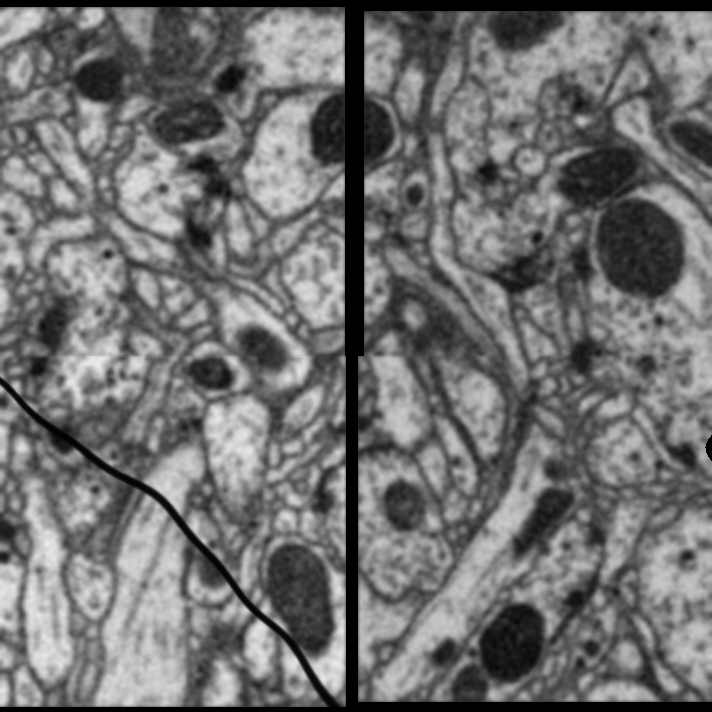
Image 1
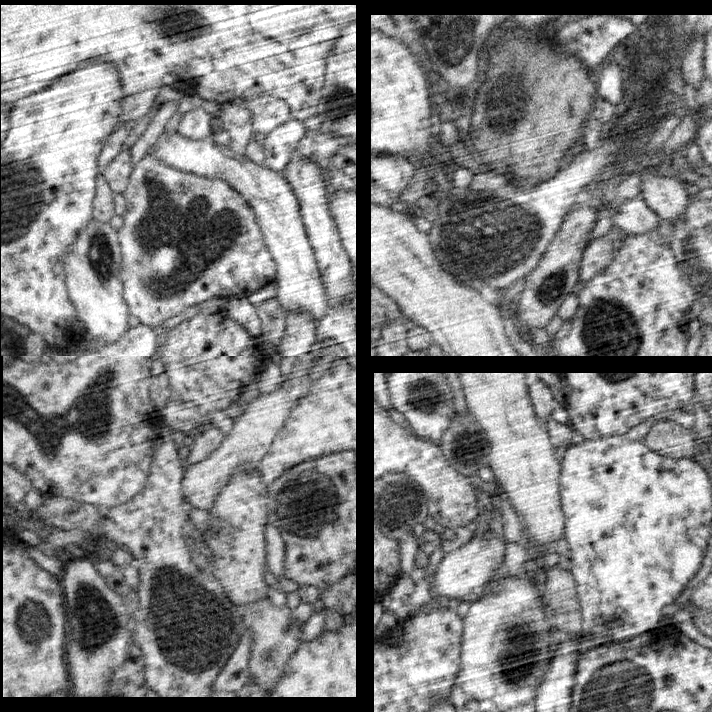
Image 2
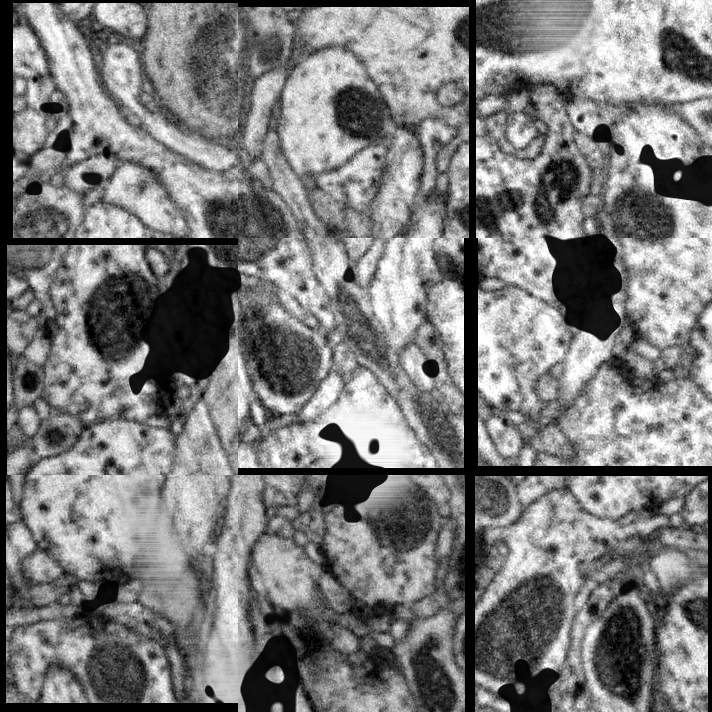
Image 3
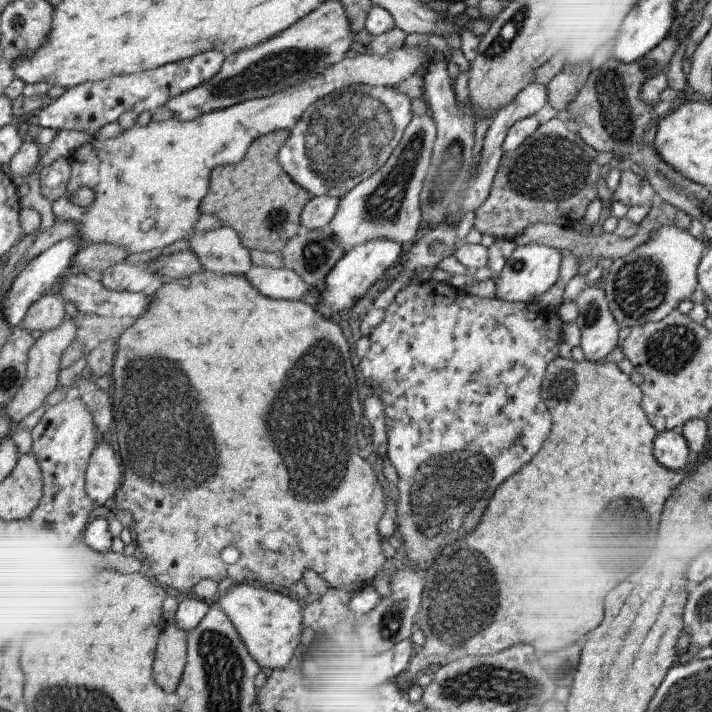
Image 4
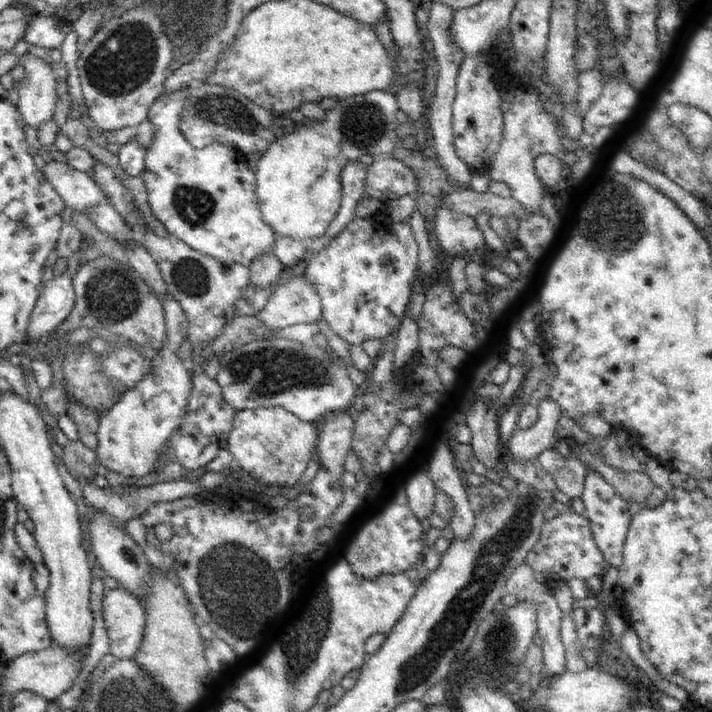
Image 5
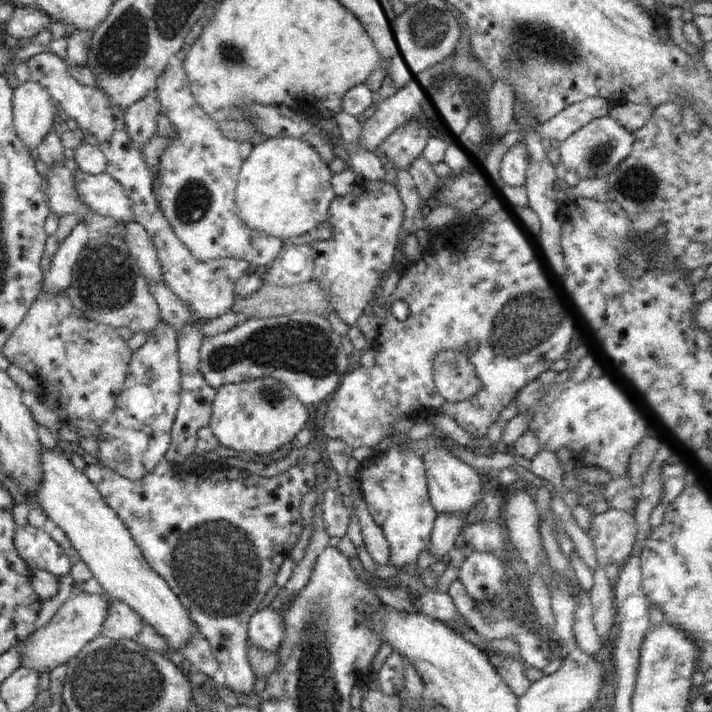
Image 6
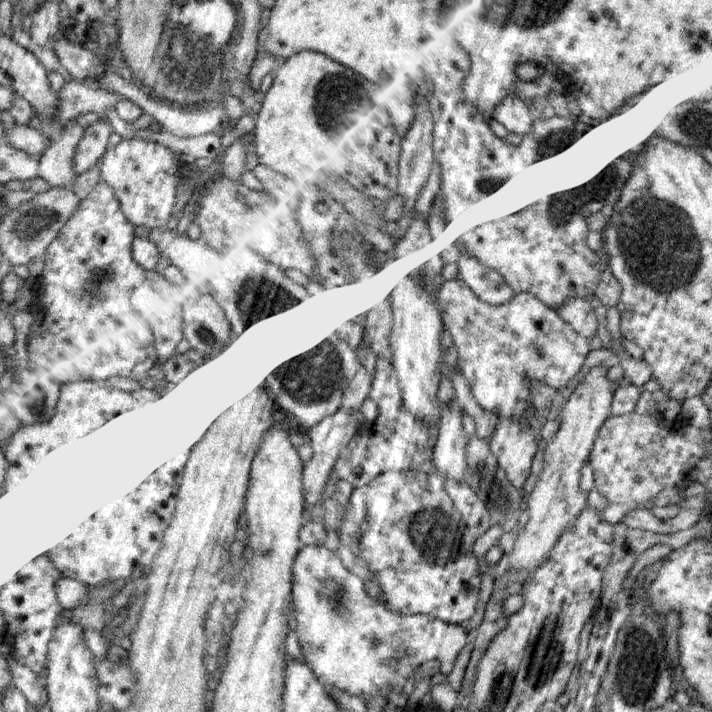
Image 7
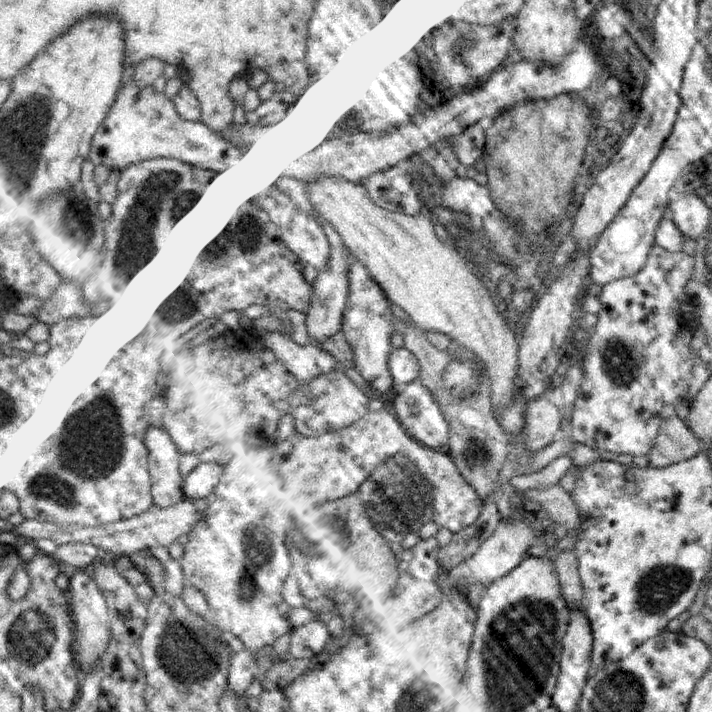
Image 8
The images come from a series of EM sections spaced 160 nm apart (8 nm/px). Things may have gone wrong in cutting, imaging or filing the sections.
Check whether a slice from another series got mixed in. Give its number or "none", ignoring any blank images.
4

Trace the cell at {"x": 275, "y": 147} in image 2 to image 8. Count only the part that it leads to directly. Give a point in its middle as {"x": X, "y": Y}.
{"x": 282, "y": 106}

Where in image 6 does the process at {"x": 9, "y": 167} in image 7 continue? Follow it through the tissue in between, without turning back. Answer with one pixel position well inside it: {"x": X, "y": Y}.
{"x": 102, "y": 193}

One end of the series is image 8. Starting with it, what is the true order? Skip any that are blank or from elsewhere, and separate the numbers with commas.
8, 2, 3, 7, 1, 5, 6

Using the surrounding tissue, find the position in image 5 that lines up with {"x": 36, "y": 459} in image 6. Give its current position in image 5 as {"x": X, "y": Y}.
{"x": 41, "y": 467}

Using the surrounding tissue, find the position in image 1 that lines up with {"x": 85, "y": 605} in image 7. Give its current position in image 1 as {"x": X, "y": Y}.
{"x": 61, "y": 581}

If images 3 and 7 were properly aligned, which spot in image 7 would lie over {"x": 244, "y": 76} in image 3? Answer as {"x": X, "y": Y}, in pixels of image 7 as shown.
{"x": 237, "y": 66}

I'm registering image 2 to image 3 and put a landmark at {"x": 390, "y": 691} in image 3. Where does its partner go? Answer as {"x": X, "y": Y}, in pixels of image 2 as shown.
{"x": 314, "y": 675}

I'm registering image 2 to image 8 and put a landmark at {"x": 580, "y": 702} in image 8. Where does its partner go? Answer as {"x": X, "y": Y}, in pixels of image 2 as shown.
{"x": 576, "y": 698}

